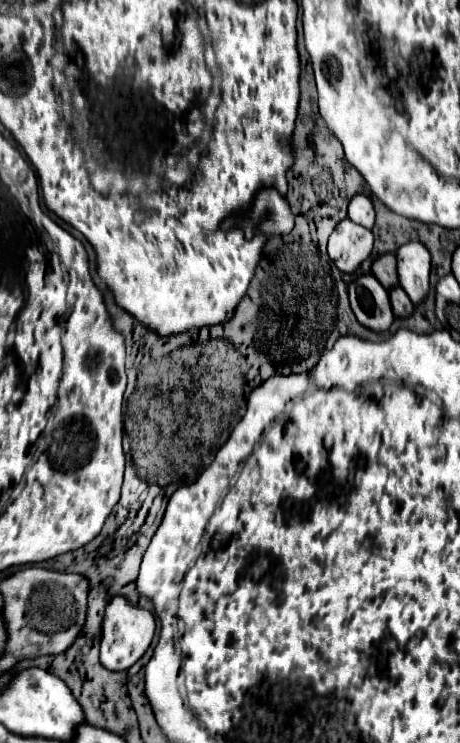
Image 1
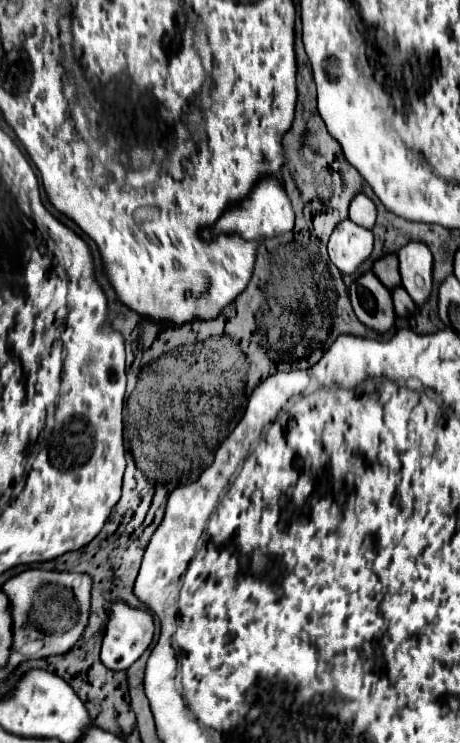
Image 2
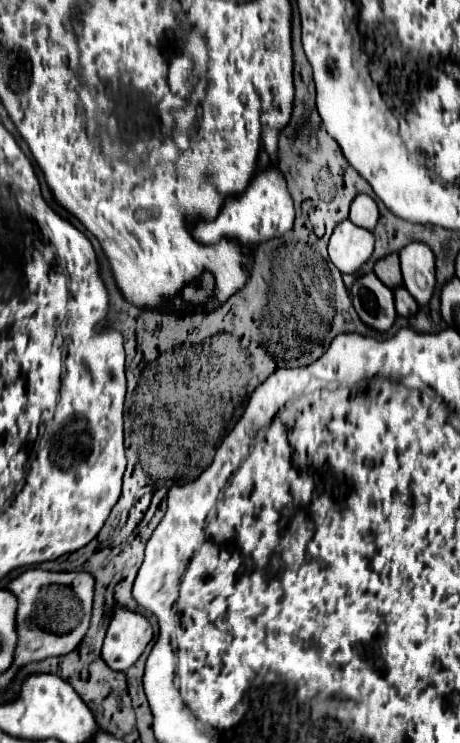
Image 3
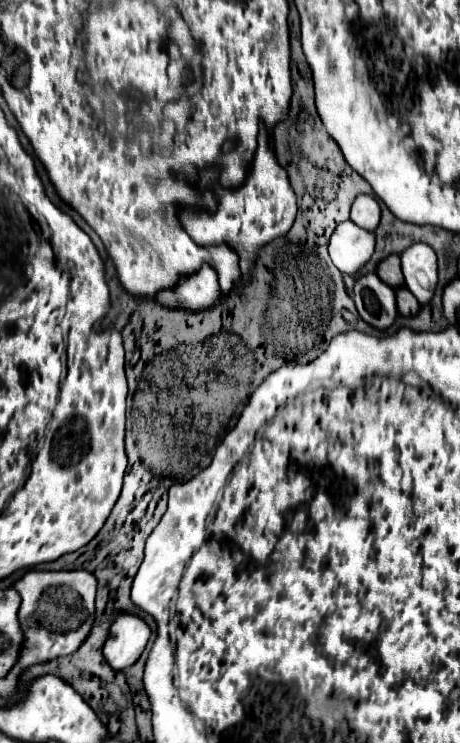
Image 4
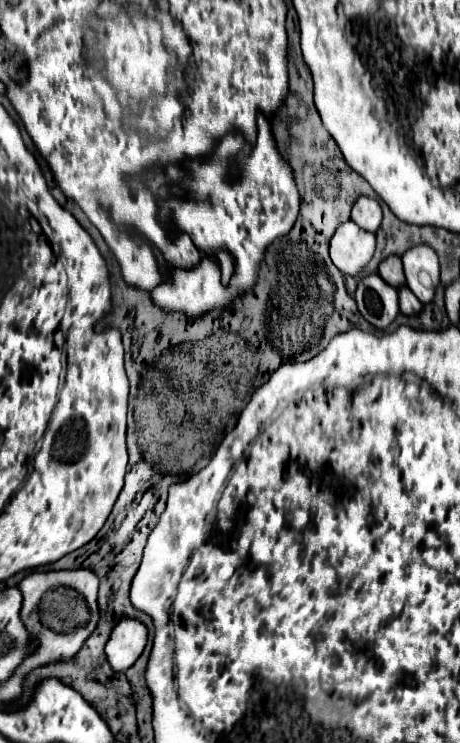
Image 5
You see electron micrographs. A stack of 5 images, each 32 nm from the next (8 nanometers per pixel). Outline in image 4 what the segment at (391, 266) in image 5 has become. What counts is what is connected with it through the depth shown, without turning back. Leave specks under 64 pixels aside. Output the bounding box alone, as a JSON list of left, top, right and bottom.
[376,254,404,288]

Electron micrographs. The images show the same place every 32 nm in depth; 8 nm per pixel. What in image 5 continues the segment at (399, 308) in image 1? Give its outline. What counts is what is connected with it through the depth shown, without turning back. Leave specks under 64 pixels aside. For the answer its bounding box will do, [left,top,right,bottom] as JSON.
[398,288,424,316]

